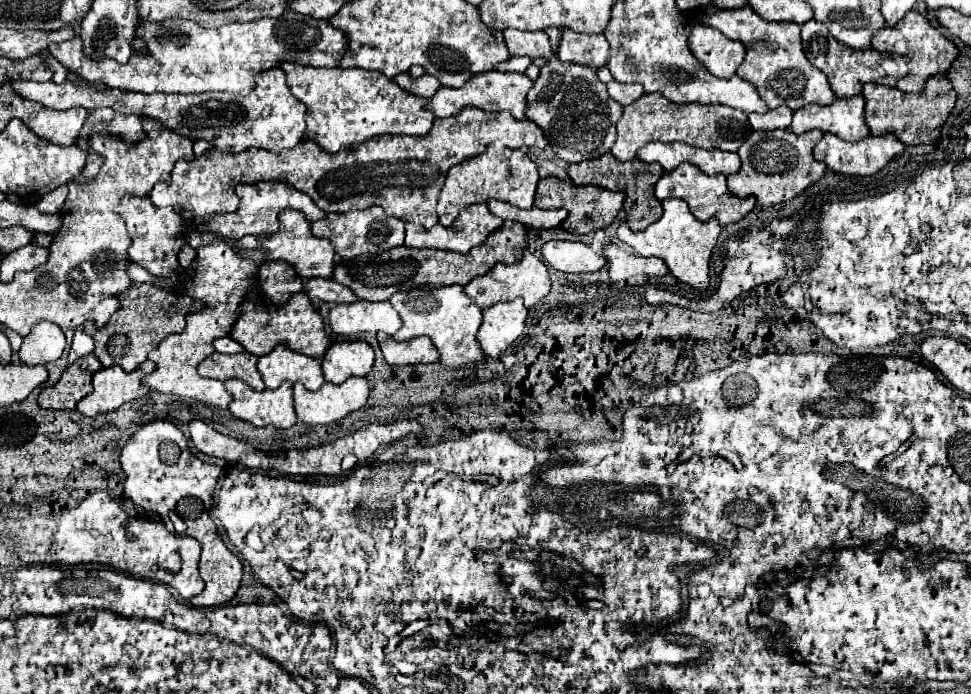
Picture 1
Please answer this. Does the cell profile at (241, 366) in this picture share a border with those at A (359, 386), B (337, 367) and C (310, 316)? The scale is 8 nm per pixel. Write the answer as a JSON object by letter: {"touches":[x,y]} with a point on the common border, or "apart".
{"A":"apart","B":"apart","C":{"touches":[251,353]}}

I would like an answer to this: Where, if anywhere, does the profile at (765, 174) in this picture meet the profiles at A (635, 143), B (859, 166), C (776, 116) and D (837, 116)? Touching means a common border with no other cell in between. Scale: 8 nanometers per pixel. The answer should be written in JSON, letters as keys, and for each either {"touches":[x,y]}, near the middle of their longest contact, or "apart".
{"A":{"touches":[744,141]},"B":{"touches":[818,159]},"C":{"touches":[770,129]},"D":{"touches":[806,131]}}

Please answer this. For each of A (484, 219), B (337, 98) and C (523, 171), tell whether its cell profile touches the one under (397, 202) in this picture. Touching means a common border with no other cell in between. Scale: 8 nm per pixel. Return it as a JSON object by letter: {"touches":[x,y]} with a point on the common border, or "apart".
{"A":{"touches":[421,224]},"B":{"touches":[368,140]},"C":{"touches":[464,161]}}

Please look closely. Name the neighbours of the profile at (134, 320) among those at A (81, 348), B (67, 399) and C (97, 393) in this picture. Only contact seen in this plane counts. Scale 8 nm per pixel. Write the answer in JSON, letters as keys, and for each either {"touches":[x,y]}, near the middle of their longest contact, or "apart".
{"A":{"touches":[94,344]},"B":{"touches":[98,359]},"C":{"touches":[123,368]}}

